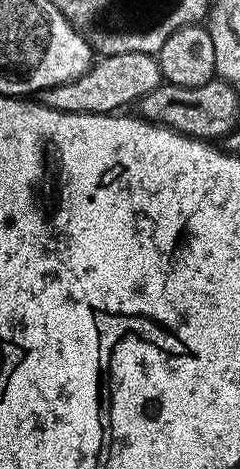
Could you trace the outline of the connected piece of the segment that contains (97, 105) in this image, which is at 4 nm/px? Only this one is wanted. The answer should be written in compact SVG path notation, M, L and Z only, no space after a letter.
M116 53L99 58L80 77L64 85L50 87L41 92L40 102L64 113L88 113L89 115L108 115L121 112L129 105L137 104L152 89L161 87L164 80L157 58L148 53Z

